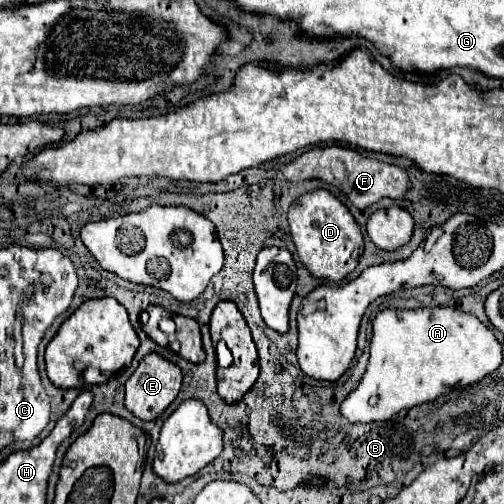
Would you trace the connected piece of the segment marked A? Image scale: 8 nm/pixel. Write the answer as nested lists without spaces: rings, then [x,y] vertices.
[[[453,307],[433,309],[385,309],[373,321],[371,355],[365,375],[357,389],[353,389],[341,403],[341,415],[349,423],[379,423],[389,421],[403,409],[435,401],[451,387],[469,387],[491,375],[501,365],[501,345],[493,331],[477,317]]]

